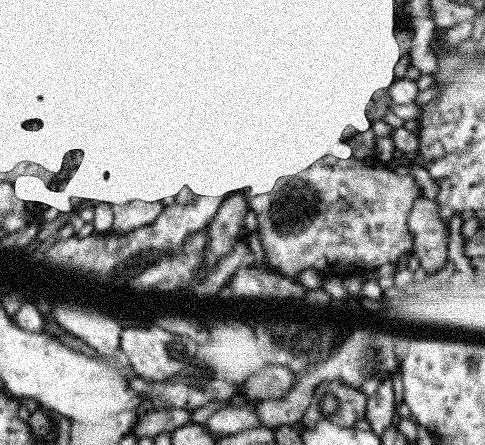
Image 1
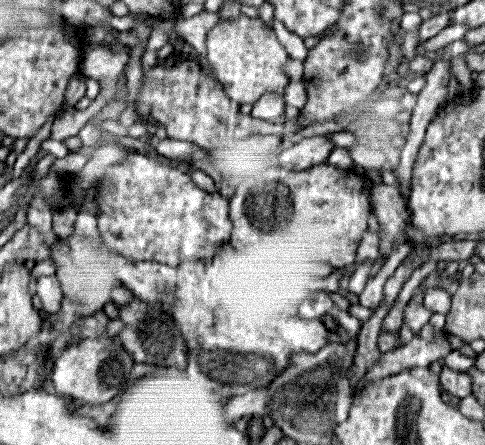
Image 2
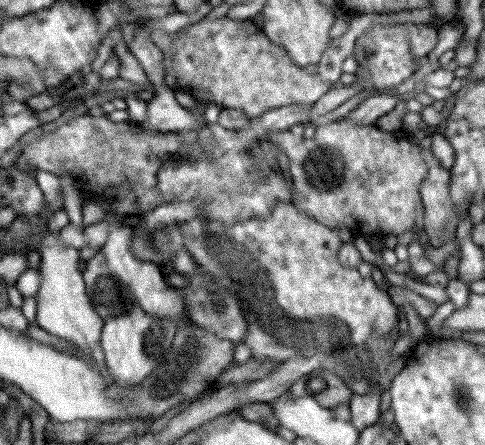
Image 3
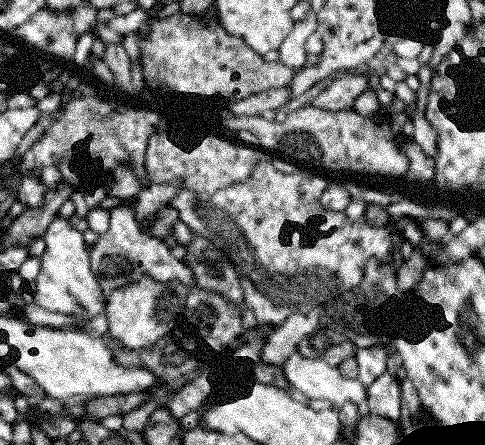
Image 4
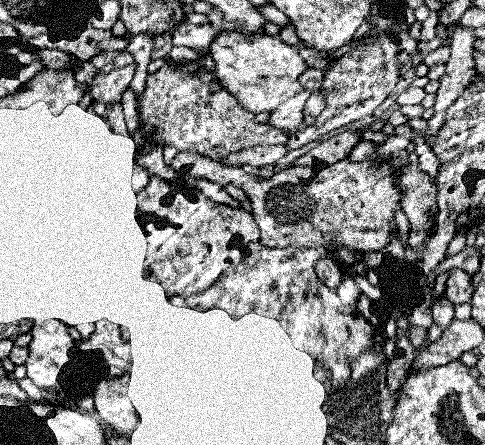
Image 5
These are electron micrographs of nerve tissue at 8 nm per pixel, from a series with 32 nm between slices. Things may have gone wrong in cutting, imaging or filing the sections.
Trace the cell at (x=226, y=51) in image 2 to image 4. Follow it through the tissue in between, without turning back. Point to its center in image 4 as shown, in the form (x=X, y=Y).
(x=258, y=10)

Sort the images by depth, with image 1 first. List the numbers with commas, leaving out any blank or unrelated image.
1, 3, 4, 5, 2

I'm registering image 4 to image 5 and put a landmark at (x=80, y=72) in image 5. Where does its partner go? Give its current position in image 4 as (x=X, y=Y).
(x=83, y=12)

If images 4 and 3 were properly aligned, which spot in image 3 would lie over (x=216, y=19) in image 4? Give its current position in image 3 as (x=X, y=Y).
(x=259, y=28)

